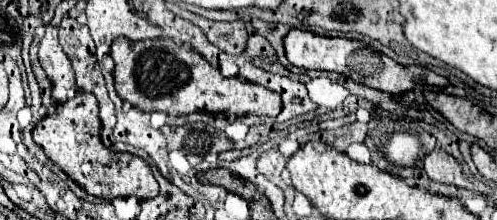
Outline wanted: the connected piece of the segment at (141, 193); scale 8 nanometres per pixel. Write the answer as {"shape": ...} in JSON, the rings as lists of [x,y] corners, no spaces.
{"shape":[[[77,94],[75,98],[59,104],[55,114],[37,122],[33,128],[33,140],[45,150],[49,160],[61,166],[87,194],[103,200],[113,200],[117,196],[149,200],[159,194],[159,184],[143,158],[127,152],[113,152],[103,146],[99,106],[93,94]]]}

